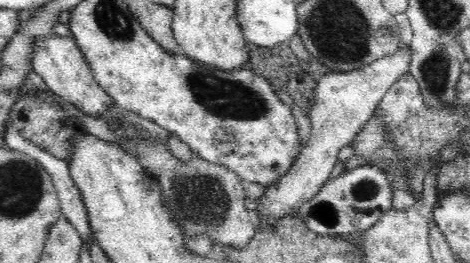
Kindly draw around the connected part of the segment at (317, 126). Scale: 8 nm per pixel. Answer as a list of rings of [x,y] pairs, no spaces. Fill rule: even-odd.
[[[402,44],[394,54],[373,61],[371,65],[363,66],[363,69],[329,72],[317,81],[314,107],[309,114],[312,124],[309,142],[299,153],[293,167],[280,178],[280,183],[277,186],[266,186],[259,198],[262,204],[253,210],[257,229],[273,233],[281,217],[297,217],[298,209],[327,183],[335,164],[340,162],[341,150],[353,143],[353,138],[370,121],[375,109],[399,81],[399,77],[410,73],[411,55],[410,46]]]

